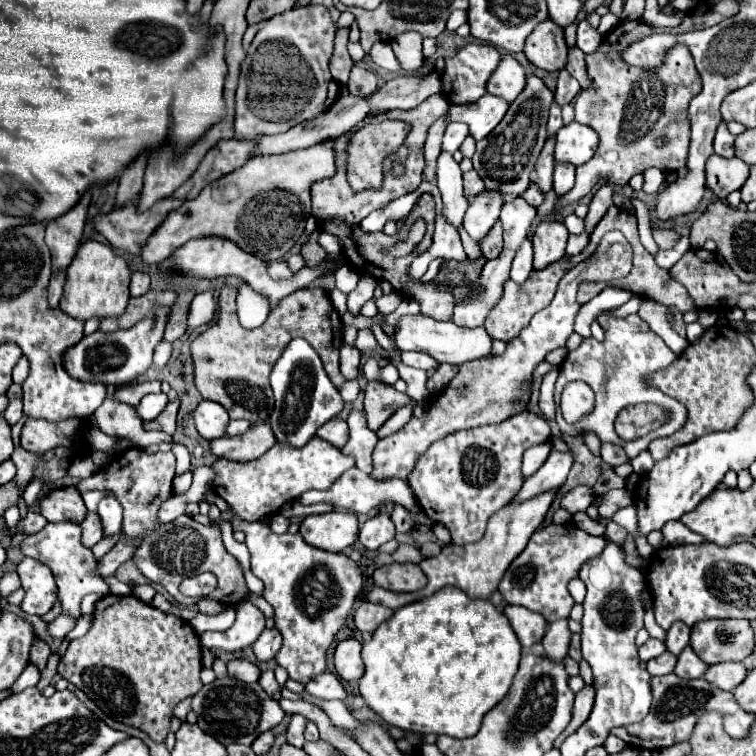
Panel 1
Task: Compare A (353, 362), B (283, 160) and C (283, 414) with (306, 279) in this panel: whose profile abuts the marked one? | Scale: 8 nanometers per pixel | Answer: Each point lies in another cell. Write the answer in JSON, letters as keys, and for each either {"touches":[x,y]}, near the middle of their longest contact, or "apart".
{"A":"apart","B":{"touches":[226,238]},"C":"apart"}

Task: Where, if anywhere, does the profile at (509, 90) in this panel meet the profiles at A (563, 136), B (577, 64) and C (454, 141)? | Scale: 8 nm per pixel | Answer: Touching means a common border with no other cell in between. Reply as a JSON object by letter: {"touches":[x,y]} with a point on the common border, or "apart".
{"A":"apart","B":"apart","C":"apart"}

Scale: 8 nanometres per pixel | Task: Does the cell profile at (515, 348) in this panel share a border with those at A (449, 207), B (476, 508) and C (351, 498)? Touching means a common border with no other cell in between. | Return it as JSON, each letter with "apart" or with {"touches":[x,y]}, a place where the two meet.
{"A":"apart","B":{"touches":[458,431]},"C":{"touches":[388,477]}}

